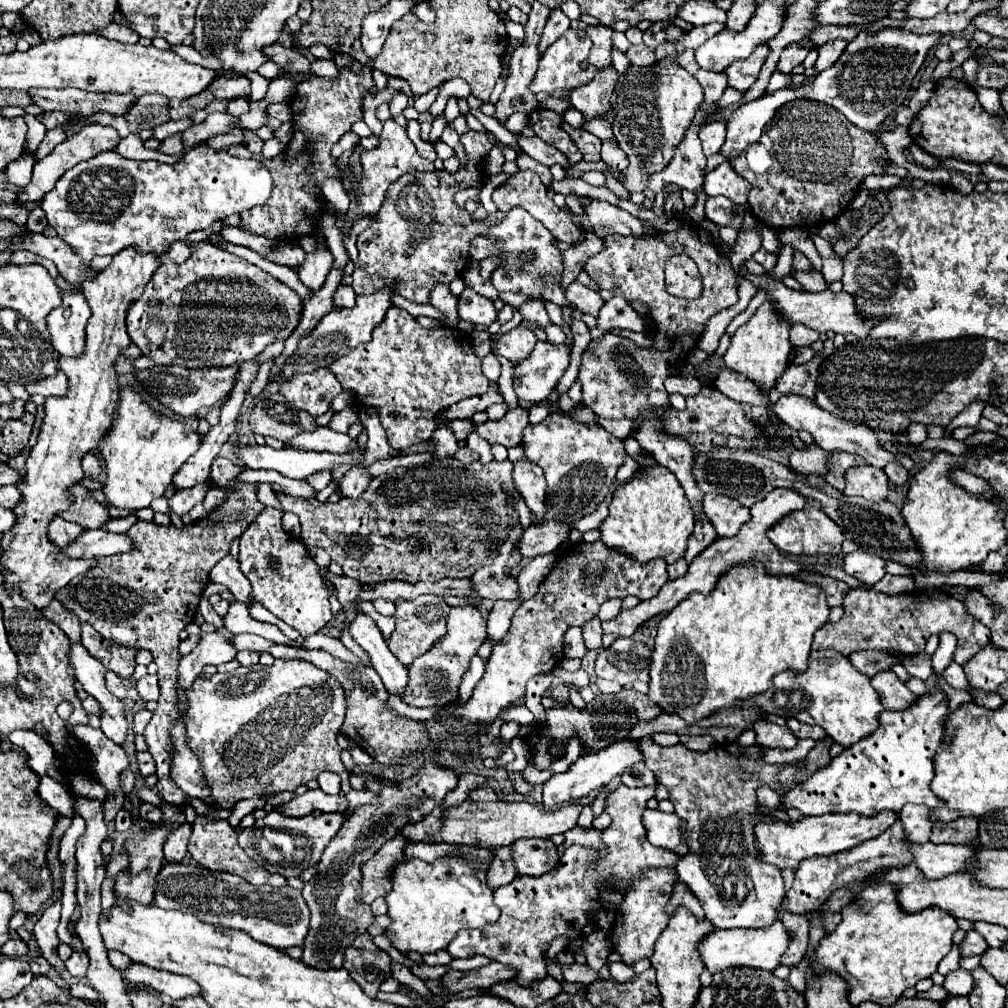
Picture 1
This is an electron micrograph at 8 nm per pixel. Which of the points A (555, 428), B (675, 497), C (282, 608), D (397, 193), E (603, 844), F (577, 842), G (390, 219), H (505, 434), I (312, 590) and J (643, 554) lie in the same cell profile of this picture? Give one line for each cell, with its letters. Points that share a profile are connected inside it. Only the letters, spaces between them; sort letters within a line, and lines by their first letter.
A
B J
C I
D G
E F
H

